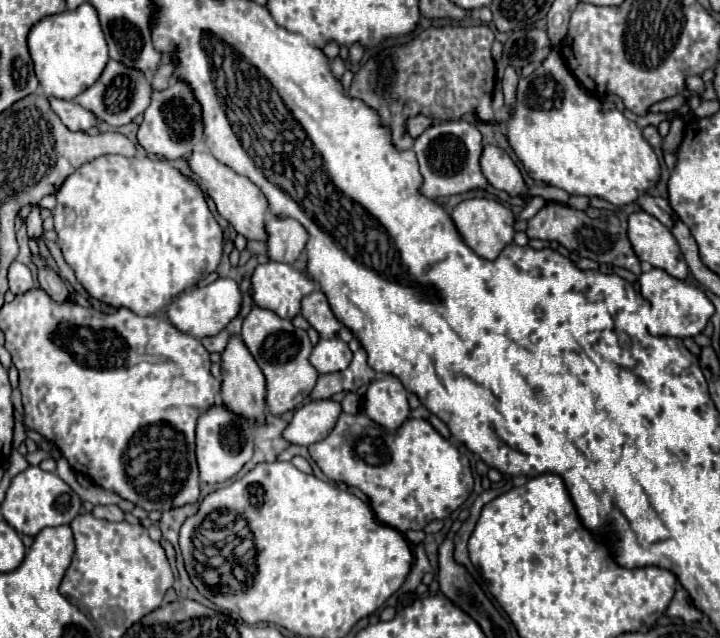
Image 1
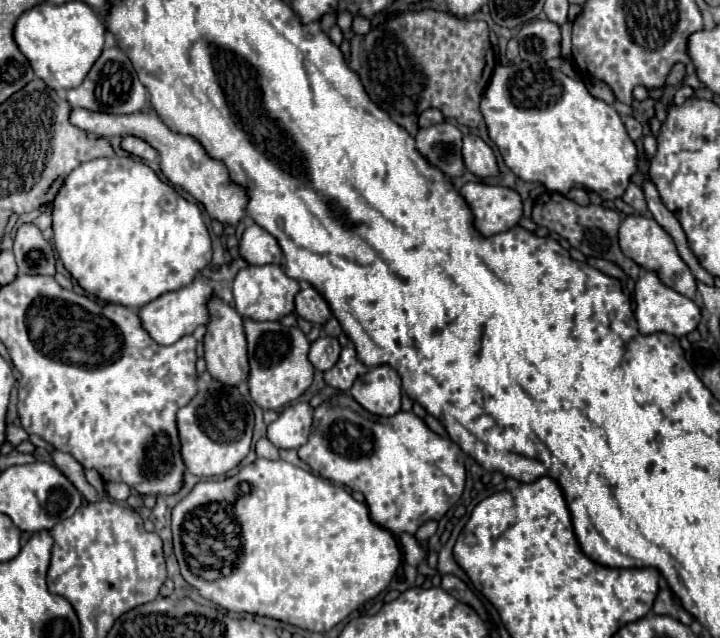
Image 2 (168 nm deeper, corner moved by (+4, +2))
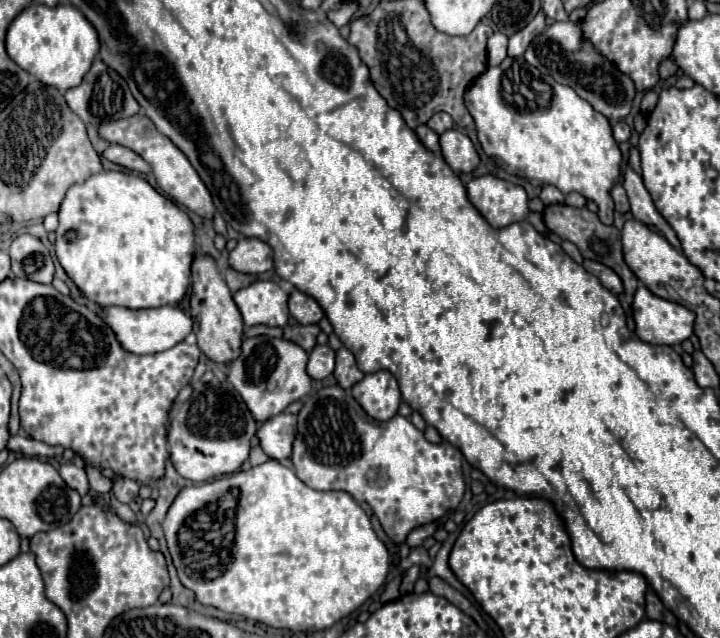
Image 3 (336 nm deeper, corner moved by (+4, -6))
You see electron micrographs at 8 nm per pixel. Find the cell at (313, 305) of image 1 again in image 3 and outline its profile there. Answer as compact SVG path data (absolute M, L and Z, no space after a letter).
M300 290L290 292L288 306L290 306L292 318L296 318L300 324L318 324L324 318L324 312L316 304L316 300Z

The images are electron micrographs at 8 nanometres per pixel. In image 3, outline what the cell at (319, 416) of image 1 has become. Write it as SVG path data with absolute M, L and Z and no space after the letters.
M282 412L278 416L272 416L258 428L258 438L262 450L274 458L284 460L292 454L292 442L296 438L296 414Z

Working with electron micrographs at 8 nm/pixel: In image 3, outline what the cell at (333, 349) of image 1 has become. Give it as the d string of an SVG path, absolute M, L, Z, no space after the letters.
M314 346L308 360L308 374L314 380L322 380L334 372L334 350L330 346Z

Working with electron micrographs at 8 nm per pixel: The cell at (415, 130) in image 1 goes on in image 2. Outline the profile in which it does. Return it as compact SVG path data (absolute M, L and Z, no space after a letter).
M426 110L422 116L420 116L420 120L418 120L418 124L424 128L424 126L434 126L434 124L440 124L440 122L444 122L444 116L442 116L442 112L440 110Z

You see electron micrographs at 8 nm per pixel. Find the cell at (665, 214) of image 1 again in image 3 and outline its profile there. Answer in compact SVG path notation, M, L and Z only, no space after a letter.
M616 184L612 188L612 198L616 204L616 212L620 212L620 214L630 212L630 202L628 202L628 196L626 196L626 190L622 188L622 184Z

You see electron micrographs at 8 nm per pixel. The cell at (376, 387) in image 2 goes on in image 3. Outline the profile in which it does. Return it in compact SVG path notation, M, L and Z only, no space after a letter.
M388 370L366 374L362 382L352 388L352 396L374 420L386 422L398 412L400 388Z

